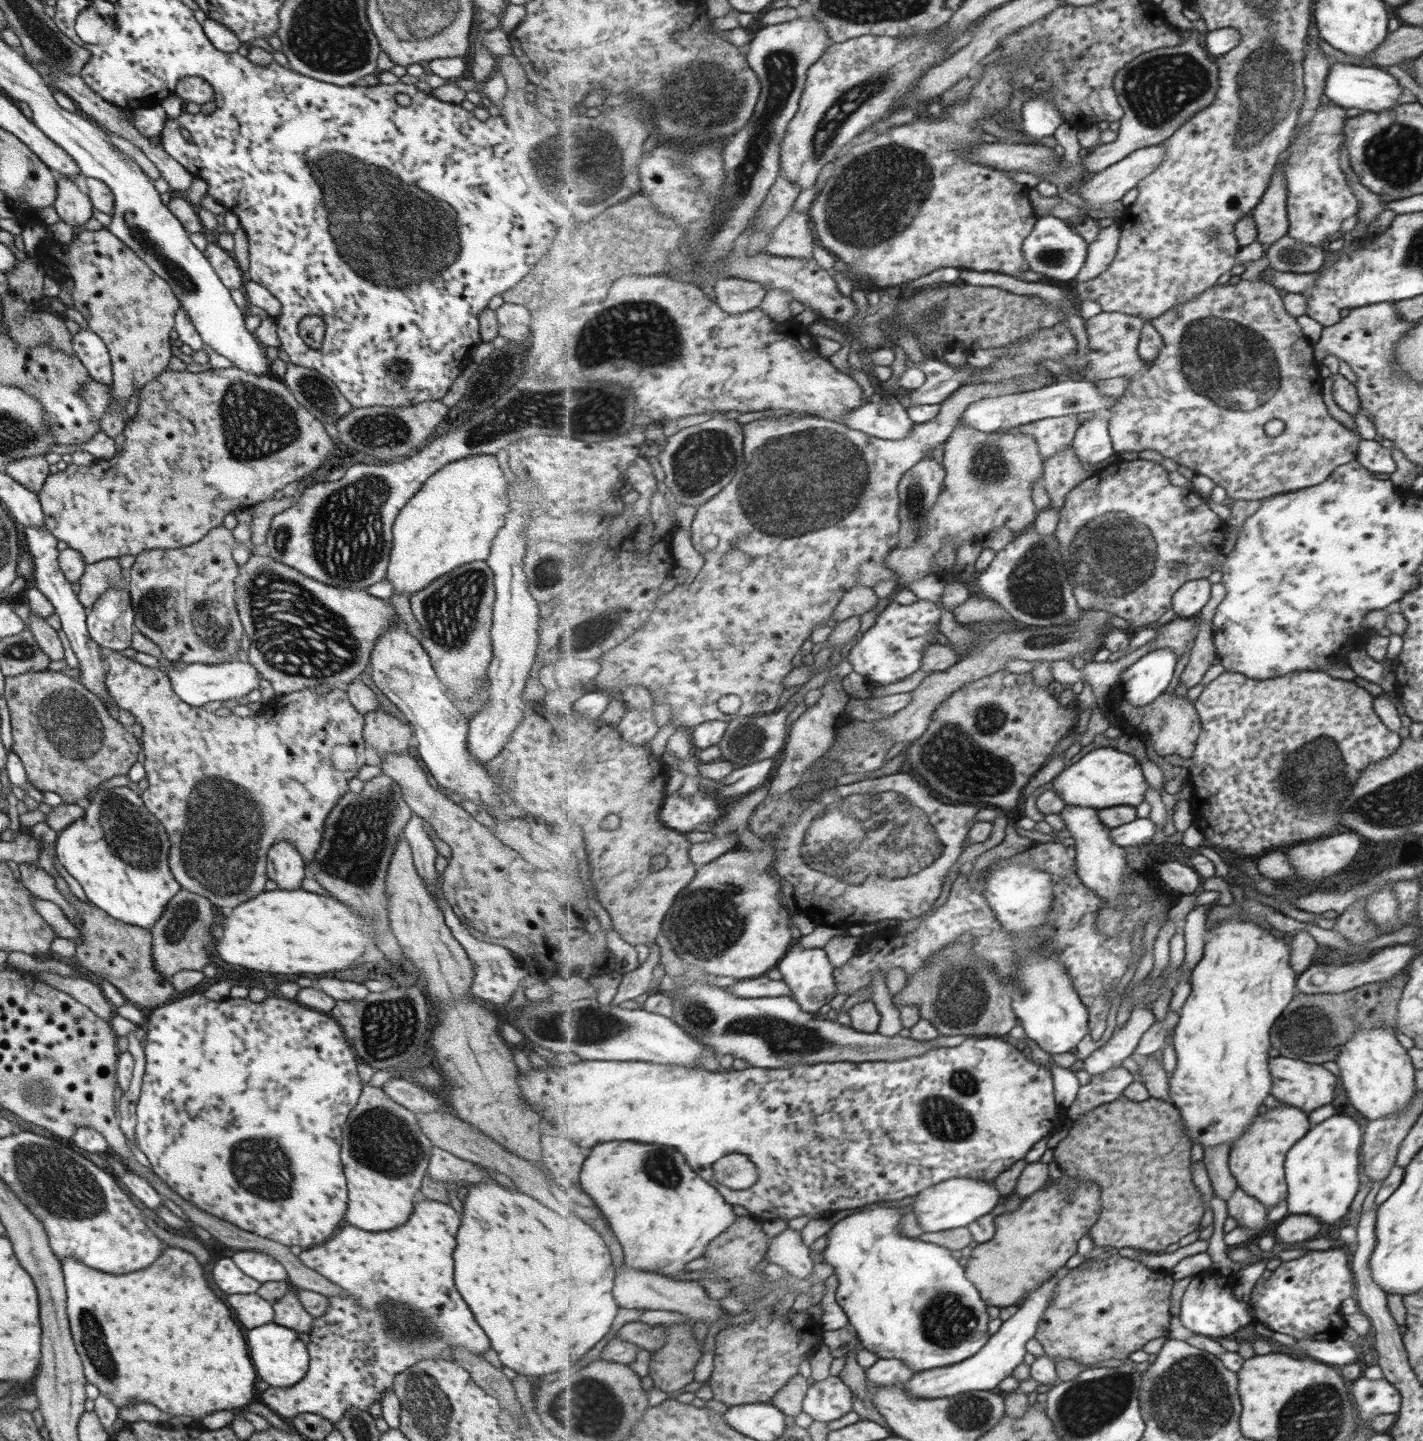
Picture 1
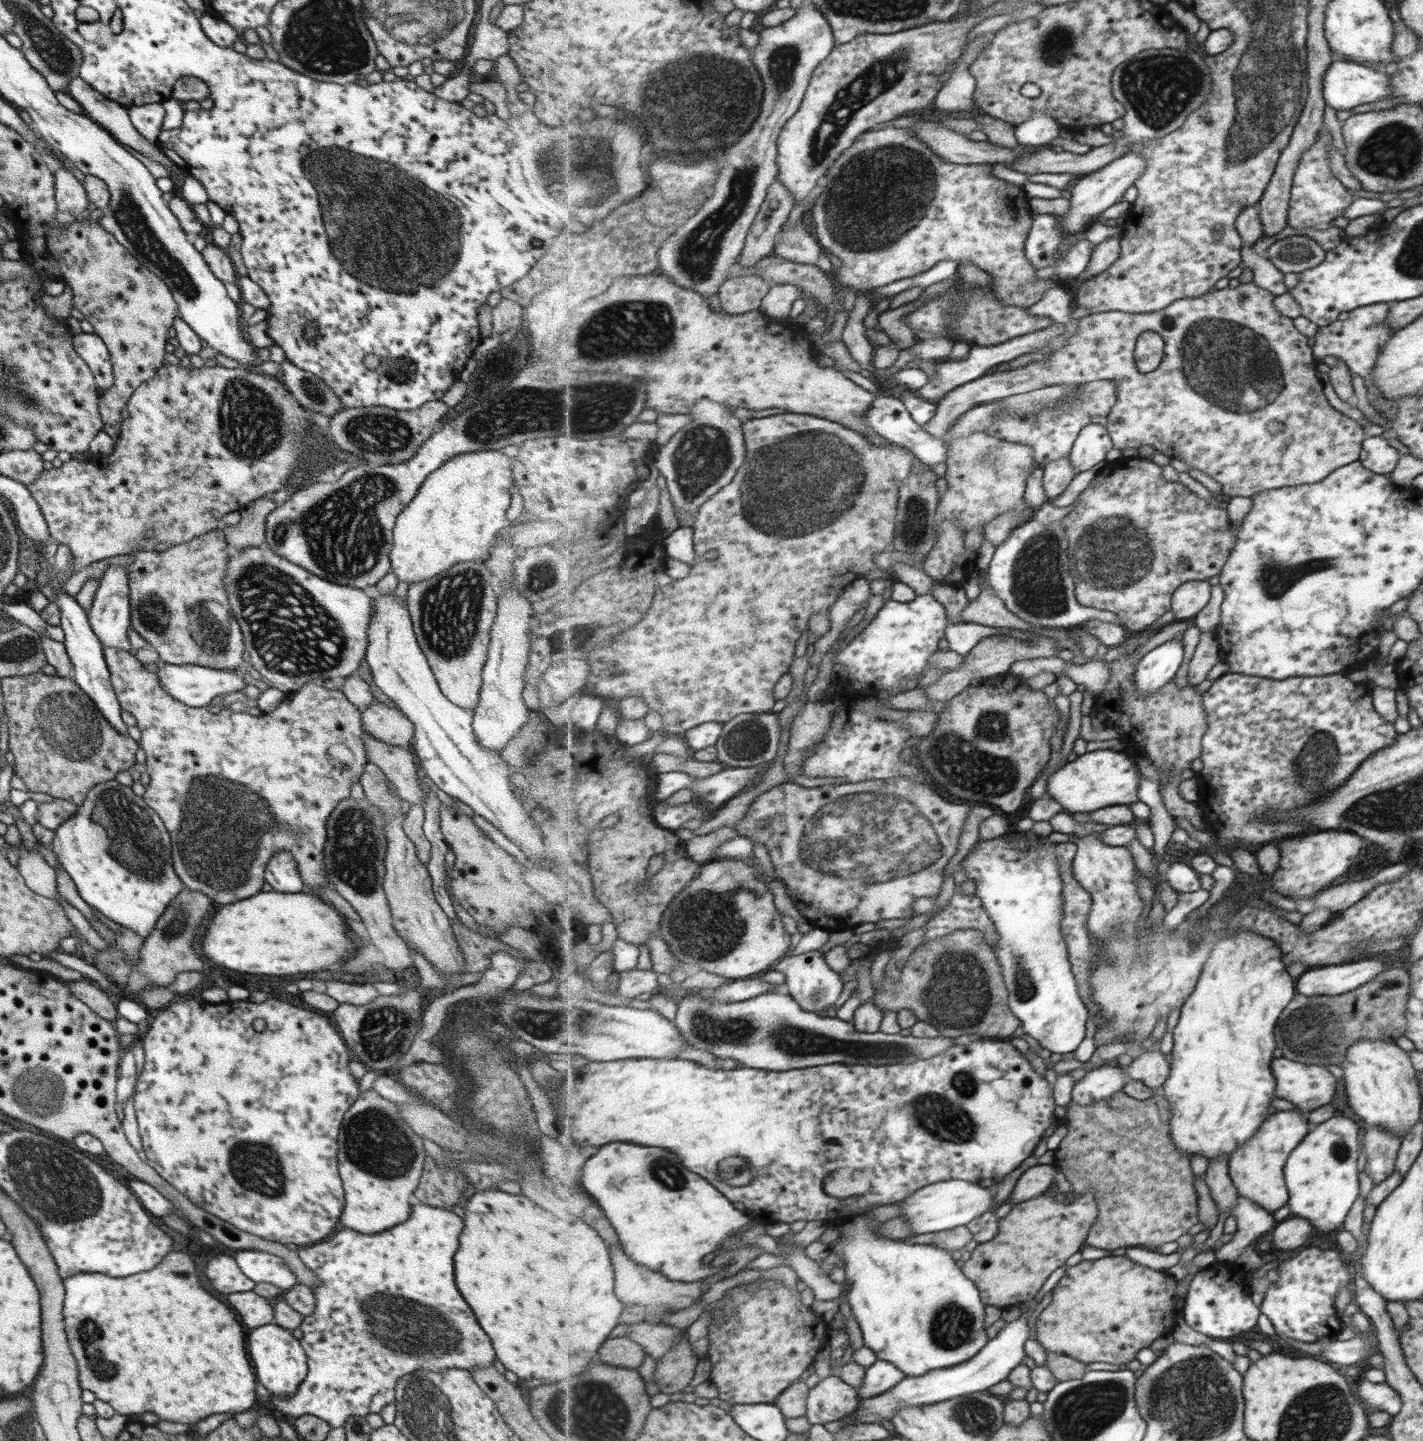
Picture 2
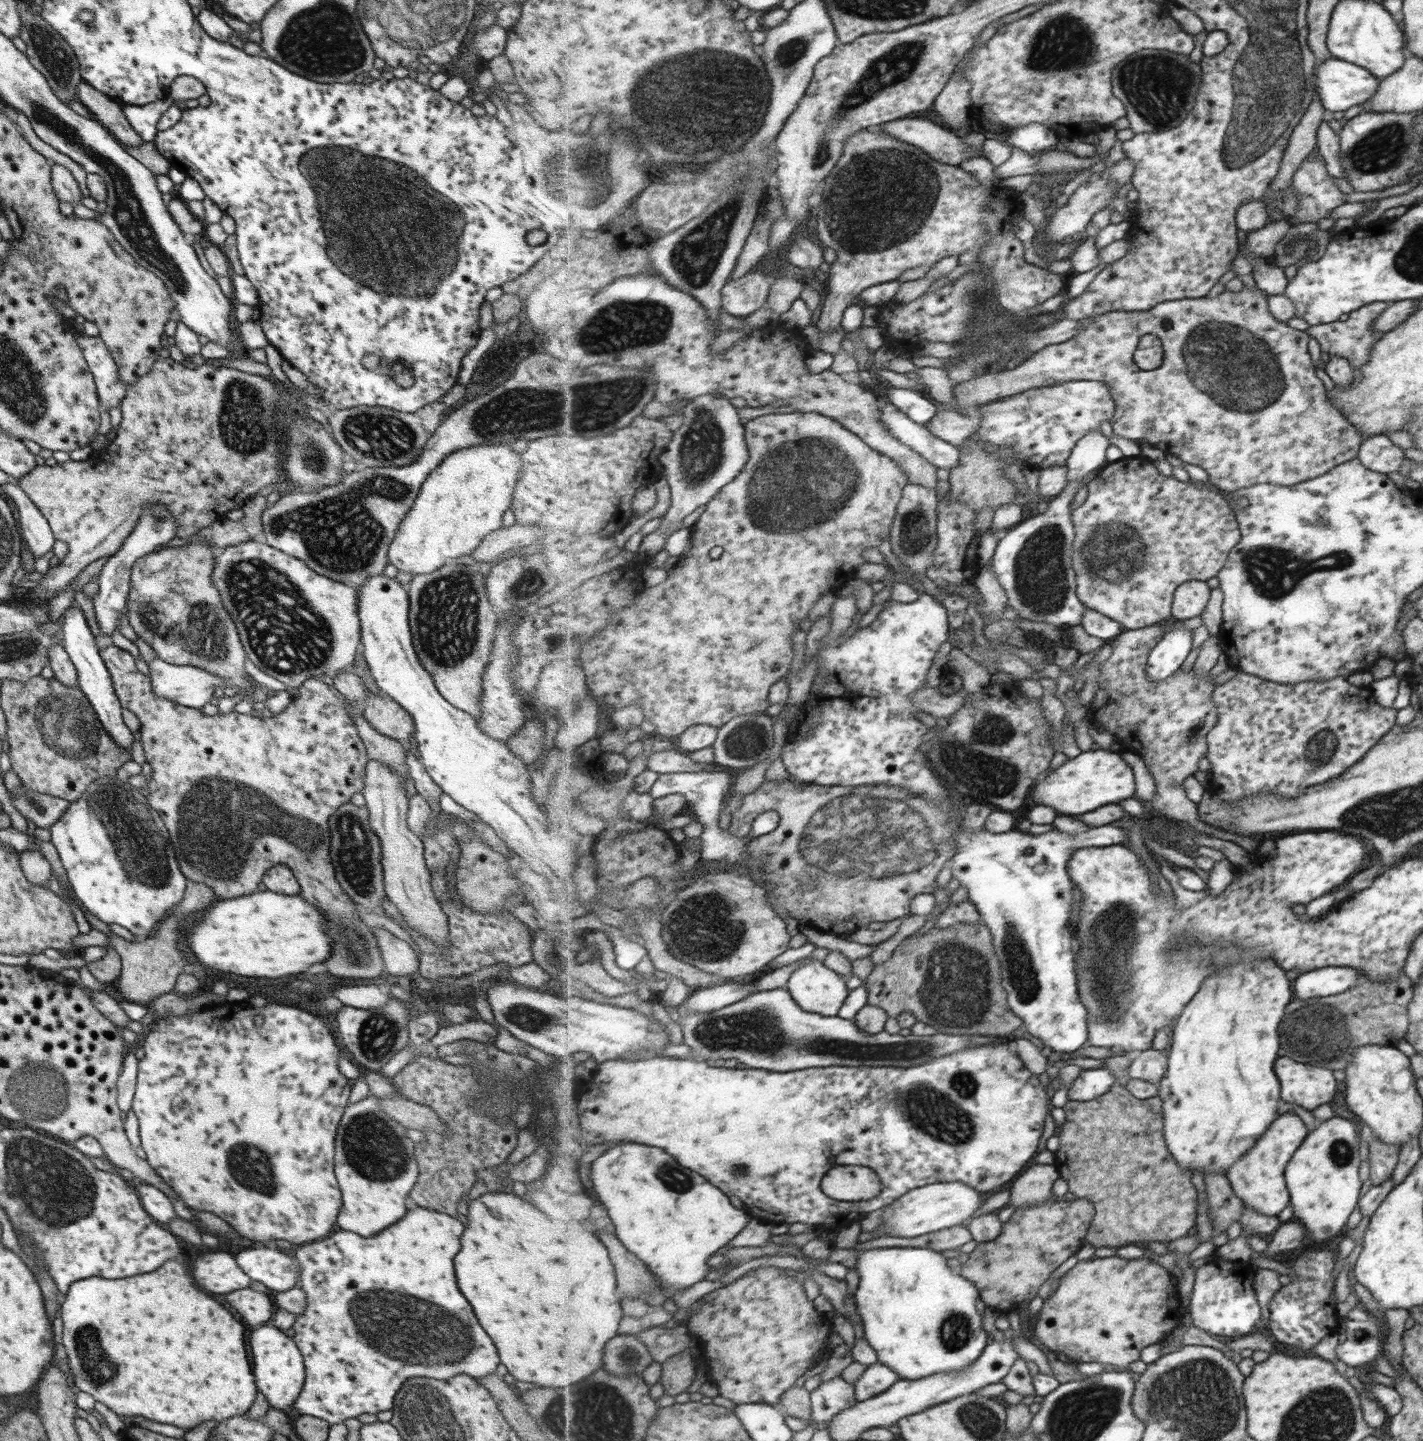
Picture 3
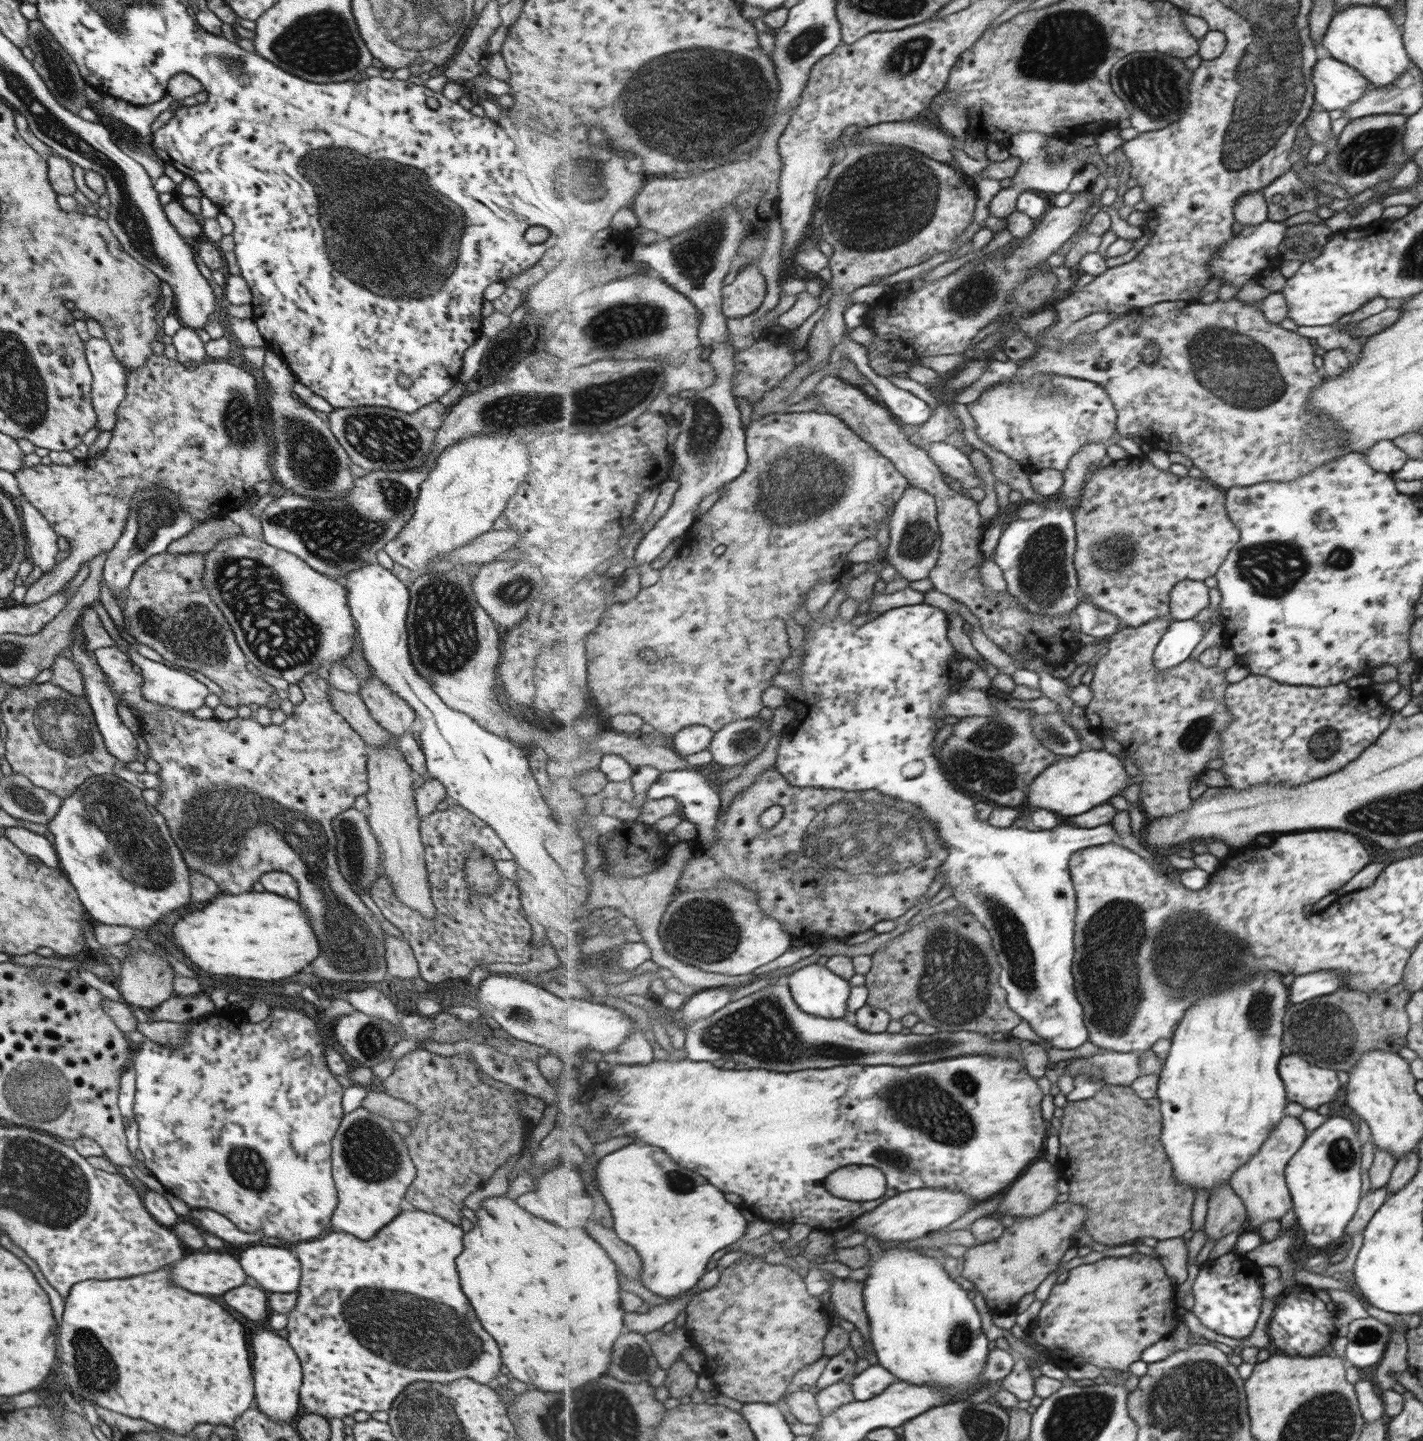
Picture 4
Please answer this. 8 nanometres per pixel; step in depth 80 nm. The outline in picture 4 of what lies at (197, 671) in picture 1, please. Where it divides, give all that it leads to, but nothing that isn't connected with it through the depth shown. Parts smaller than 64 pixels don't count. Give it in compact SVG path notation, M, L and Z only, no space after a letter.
M95 601L92 607L96 610L100 621L103 622L105 632L115 640L118 646L124 646L124 648L128 650L127 653L133 664L137 664L140 670L142 670L141 675L144 679L142 696L144 696L144 700L148 700L148 702L152 702L152 704L157 703L160 704L160 706L166 706L166 708L174 708L174 710L180 710L180 712L194 712L200 707L205 706L205 700L209 693L206 685L199 682L194 676L186 673L186 671L168 667L163 663L152 661L140 655L128 641L120 637L120 633L118 633L118 629L116 629L114 621L110 619L108 612L100 601Z

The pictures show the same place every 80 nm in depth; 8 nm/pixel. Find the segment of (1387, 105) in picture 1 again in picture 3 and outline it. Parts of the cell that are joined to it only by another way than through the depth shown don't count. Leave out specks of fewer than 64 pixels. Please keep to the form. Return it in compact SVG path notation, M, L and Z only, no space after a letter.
M1332 56L1319 65L1316 73L1318 96L1328 114L1373 98L1381 81L1364 67Z

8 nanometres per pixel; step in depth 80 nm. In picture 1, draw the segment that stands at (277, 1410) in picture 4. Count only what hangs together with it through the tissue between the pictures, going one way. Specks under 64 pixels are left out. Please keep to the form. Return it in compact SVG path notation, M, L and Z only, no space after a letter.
M274 1322L250 1329L246 1334L246 1342L258 1379L265 1380L270 1387L279 1390L294 1386L305 1377L309 1369L310 1355L307 1344L298 1337L298 1333Z

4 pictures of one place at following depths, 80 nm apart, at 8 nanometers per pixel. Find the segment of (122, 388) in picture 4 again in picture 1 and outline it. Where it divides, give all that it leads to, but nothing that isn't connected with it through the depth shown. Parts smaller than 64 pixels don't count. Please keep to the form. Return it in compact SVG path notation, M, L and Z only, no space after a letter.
M90 329L73 335L72 350L96 382L112 384L111 357L105 342Z

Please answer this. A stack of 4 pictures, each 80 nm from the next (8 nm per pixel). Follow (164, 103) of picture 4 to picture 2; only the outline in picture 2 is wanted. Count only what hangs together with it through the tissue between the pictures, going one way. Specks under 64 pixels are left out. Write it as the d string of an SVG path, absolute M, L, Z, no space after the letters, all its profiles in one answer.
M156 102L137 107L128 107L129 117L137 131L150 142L155 143L163 130L165 108Z

